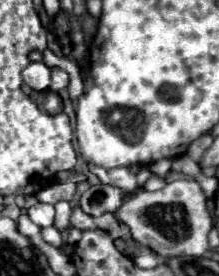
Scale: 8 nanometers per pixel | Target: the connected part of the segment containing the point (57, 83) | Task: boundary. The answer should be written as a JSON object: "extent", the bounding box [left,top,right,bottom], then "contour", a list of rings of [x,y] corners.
{"extent":[49,68,69,92],"contour":[[[51,68],[51,84],[49,84],[49,90],[59,92],[59,90],[67,88],[67,84],[69,84],[67,72],[63,72],[61,68]]]}

